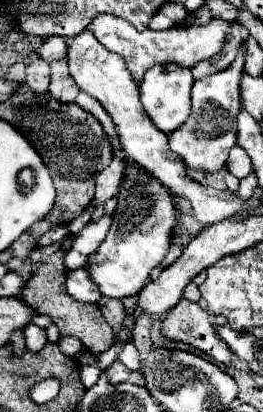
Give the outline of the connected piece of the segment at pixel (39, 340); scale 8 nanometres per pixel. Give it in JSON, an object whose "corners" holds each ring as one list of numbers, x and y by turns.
{"corners":[[27,324,23,328,23,334,25,334,25,340,27,340,27,350,29,352,37,354,37,350,43,350,43,346,45,346,45,330,41,330,35,324]]}

